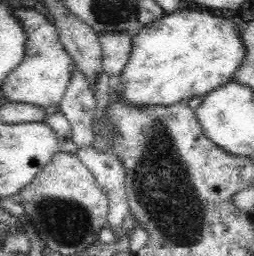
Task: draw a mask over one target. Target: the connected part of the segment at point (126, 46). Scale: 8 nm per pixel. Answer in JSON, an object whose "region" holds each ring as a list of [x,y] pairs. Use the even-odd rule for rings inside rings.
{"region":[[[101,33],[98,36],[102,48],[103,72],[114,79],[118,77],[127,64],[132,49],[133,33]]]}

